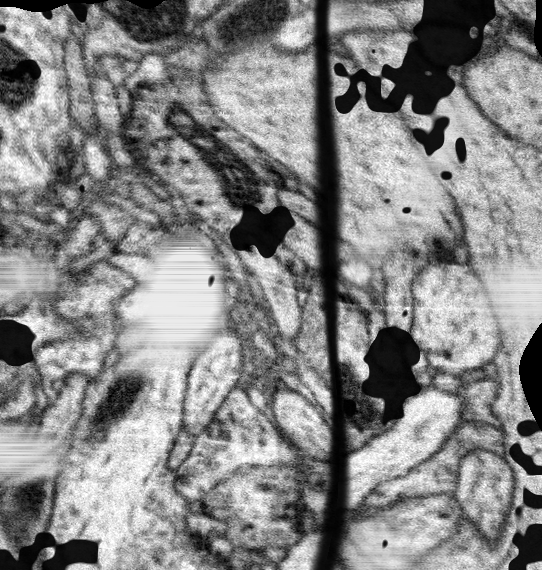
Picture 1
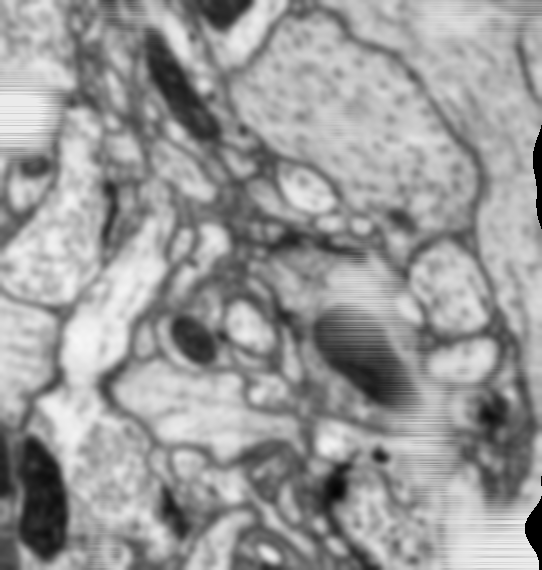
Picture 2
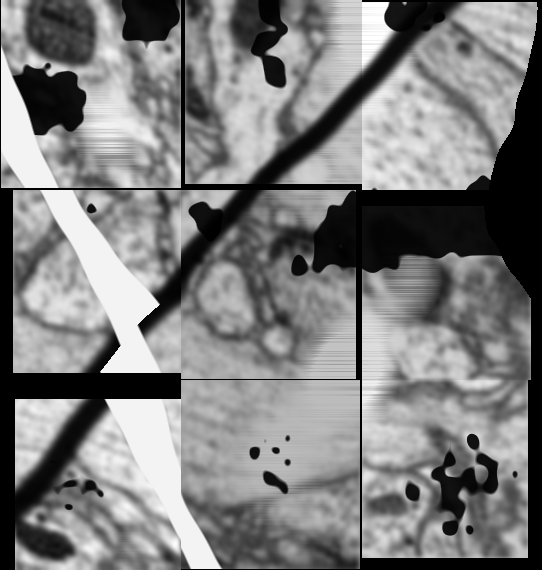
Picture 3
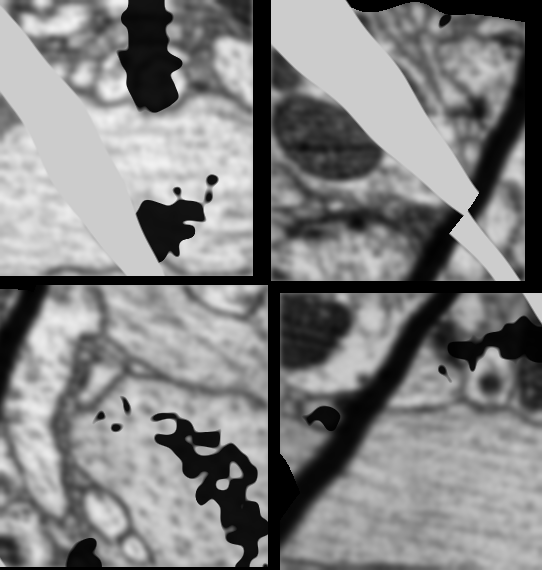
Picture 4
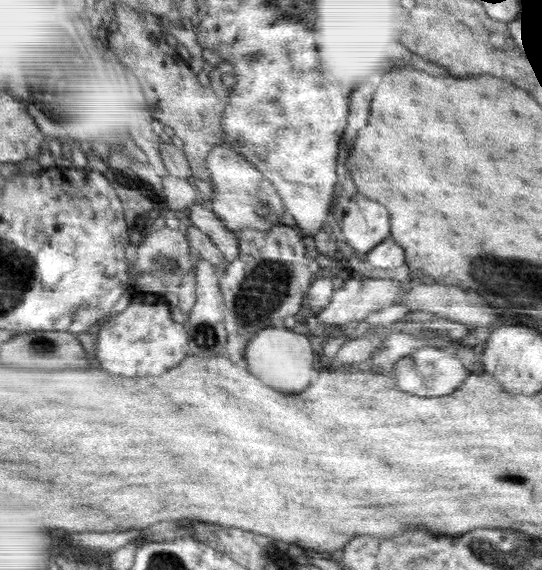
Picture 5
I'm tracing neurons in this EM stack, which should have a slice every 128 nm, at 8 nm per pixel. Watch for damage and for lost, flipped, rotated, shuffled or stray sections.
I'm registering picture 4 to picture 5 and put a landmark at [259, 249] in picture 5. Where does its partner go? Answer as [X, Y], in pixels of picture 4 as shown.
[515, 241]

